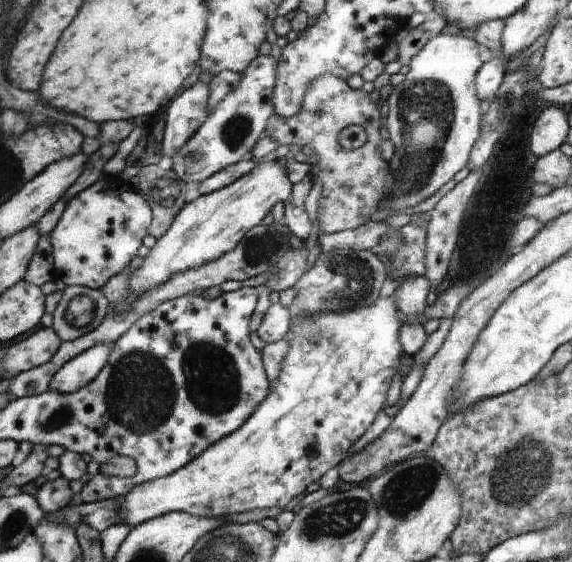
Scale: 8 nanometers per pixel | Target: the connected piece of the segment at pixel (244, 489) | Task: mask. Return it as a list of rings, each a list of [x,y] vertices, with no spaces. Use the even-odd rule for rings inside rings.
[[[393,296],[388,298],[378,298],[377,302],[367,309],[346,311],[342,313],[321,312],[315,317],[295,317],[291,323],[291,330],[287,337],[289,342],[289,351],[282,363],[277,383],[268,395],[268,404],[264,404],[264,408],[260,408],[260,412],[256,412],[256,416],[252,416],[252,420],[248,420],[248,424],[244,424],[244,428],[240,427],[238,431],[232,435],[228,435],[224,439],[220,439],[216,443],[212,443],[202,455],[191,460],[186,467],[182,467],[172,475],[168,475],[156,480],[137,484],[132,490],[126,494],[119,496],[116,500],[117,511],[119,512],[119,522],[126,525],[130,529],[138,527],[139,524],[146,523],[149,520],[166,515],[169,512],[185,512],[192,513],[194,516],[226,516],[227,514],[240,514],[240,512],[252,512],[252,510],[264,510],[264,508],[286,508],[286,504],[298,494],[302,494],[312,482],[320,480],[330,468],[340,464],[346,458],[349,450],[354,443],[368,430],[368,427],[374,422],[376,414],[384,408],[386,402],[386,390],[390,388],[390,380],[398,368],[398,360],[402,354],[402,346],[396,338],[398,330],[402,323],[396,318],[397,304]]]

